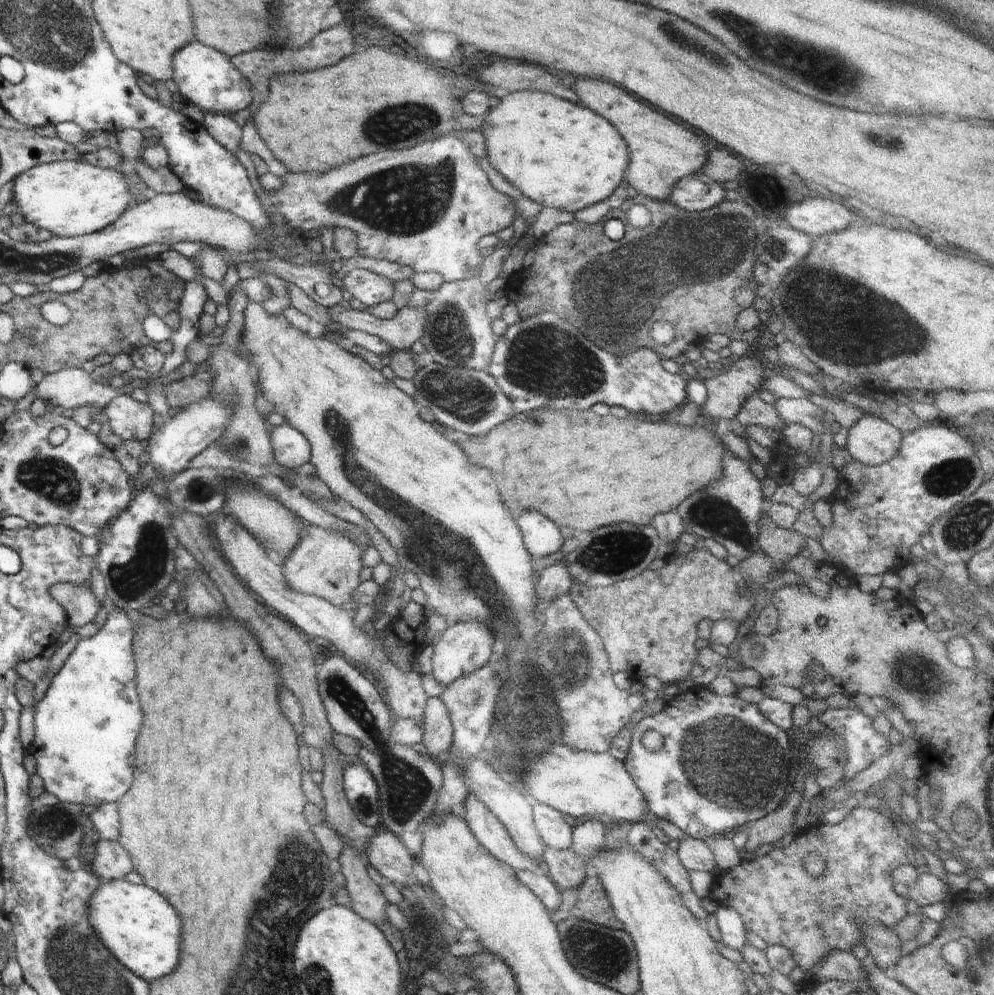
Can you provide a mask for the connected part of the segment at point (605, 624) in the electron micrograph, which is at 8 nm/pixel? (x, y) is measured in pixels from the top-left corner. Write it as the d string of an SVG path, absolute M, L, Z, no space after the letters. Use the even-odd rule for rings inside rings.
M700 549L688 554L673 553L664 567L657 570L646 569L638 577L620 580L612 586L593 587L573 582L568 595L603 640L612 673L628 670L634 678L656 676L662 683L677 684L680 680L689 678L690 670L696 664L699 650L694 641L699 637L697 628L700 620L710 618L716 622L730 618L743 623L750 616L755 604L754 598L742 593L732 576L733 567L726 560Z

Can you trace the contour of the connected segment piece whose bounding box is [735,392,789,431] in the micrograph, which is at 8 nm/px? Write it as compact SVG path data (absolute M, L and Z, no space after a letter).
M756 392L746 398L735 417L744 426L758 424L762 428L777 431L782 431L789 426L780 416L780 412L776 410L774 404L764 402Z

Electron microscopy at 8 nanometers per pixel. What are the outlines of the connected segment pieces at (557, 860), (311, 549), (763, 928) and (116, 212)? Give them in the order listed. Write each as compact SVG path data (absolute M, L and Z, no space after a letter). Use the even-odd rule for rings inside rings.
M571 848L564 850L546 849L545 873L563 891L575 888L582 884L586 876L586 861L583 856L574 852Z
M310 525L306 528L304 538L292 549L283 562L283 575L290 588L302 592L306 596L316 596L328 600L330 604L339 607L351 607L352 596L360 580L362 570L363 548L352 538L344 534L336 534L332 530L324 530Z
M874 807L853 808L840 824L826 826L828 830L812 826L810 830L796 832L788 846L775 848L765 856L741 860L730 872L720 872L713 878L707 896L720 906L736 910L746 932L754 932L768 945L782 944L792 950L796 963L807 972L830 950L852 951L861 944L864 922L880 920L895 930L907 915L908 897L892 880L892 870L902 865L916 865L913 844L898 834L890 818ZM810 852L826 860L828 868L824 874L810 876L804 870L804 860ZM850 886L854 886L858 894L854 900L848 898Z
M69 160L44 163L23 172L14 180L12 194L18 205L19 213L24 216L26 222L61 237L77 237L98 232L110 224L116 223L116 220L120 219L134 202L134 188L120 168L119 170L100 168L100 166L94 166L84 161L72 162Z

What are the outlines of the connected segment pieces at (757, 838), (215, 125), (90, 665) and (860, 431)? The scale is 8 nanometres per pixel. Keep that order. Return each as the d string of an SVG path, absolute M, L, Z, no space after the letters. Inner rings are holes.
M790 792L776 810L769 815L751 822L749 825L749 836L745 843L746 856L750 856L757 848L763 844L773 844L777 840L783 839L790 830L793 830L794 817L803 798L799 792Z
M204 112L204 121L201 125L229 153L234 155L237 151L242 150L240 144L244 127L240 126L232 117Z
M119 608L112 610L108 614L104 626L98 629L94 636L78 640L72 654L68 656L60 670L52 677L44 696L34 705L35 752L33 755L36 759L36 773L42 778L45 790L56 796L59 801L80 804L81 807L110 804L110 802L118 802L122 798L122 794L132 786L134 744L136 744L136 738L138 738L138 732L142 726L142 712L140 712L138 694L136 694L136 672L134 672L134 658L132 658L132 634L134 634L134 628L132 628L132 624L130 624L130 620L124 611Z
M869 413L849 428L845 448L854 460L880 465L892 460L900 450L903 433L886 420Z

